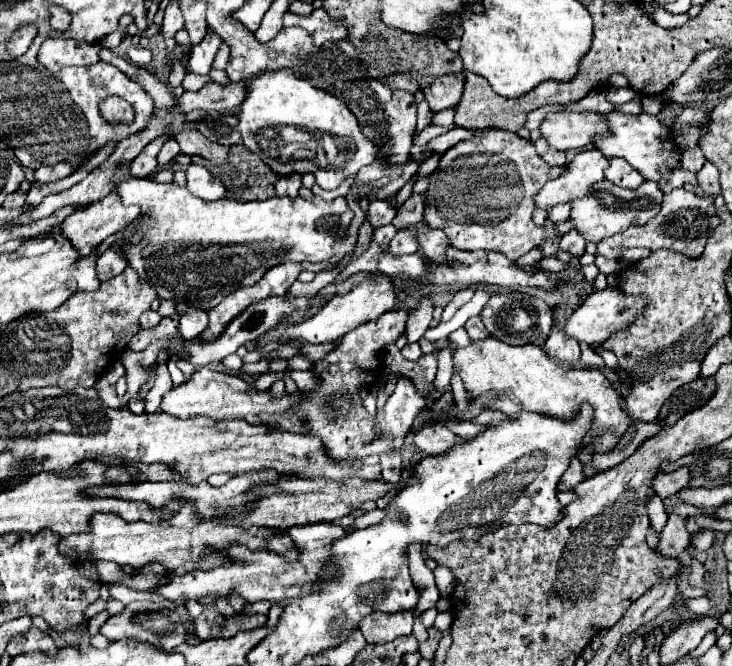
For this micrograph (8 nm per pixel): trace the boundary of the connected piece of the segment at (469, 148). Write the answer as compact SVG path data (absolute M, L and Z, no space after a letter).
M485 128L475 130L475 136L463 140L449 148L439 168L431 174L431 184L425 192L425 222L429 226L441 228L451 246L467 252L483 250L483 252L501 252L509 260L517 260L519 256L527 254L533 248L539 248L547 238L547 228L537 226L531 218L535 210L535 194L547 184L549 180L567 172L567 166L547 166L535 152L529 140L519 138L515 132L499 130L499 128Z

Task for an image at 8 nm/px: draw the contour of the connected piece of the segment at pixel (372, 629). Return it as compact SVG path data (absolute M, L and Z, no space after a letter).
M413 612L403 614L371 614L359 624L365 640L371 644L385 644L399 636L409 636L413 630Z

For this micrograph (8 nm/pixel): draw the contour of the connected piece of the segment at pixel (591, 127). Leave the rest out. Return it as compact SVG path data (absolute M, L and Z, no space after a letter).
M597 112L547 114L539 132L555 150L591 148L593 134L603 134L603 118Z

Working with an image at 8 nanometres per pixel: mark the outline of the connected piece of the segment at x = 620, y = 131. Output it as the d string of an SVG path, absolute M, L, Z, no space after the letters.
M609 112L603 114L607 126L609 126L609 134L605 136L595 136L593 138L593 146L599 148L605 156L619 156L623 160L627 160L639 174L643 174L645 180L659 180L659 176L667 170L679 168L679 152L675 152L673 144L661 144L661 138L667 136L669 128L659 124L659 120L651 114L623 114L623 112Z

